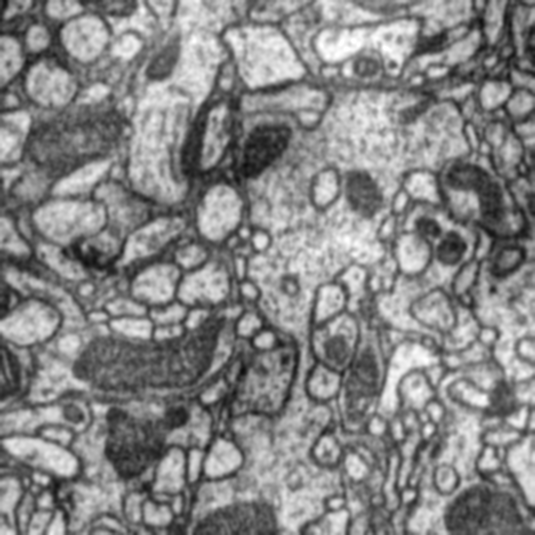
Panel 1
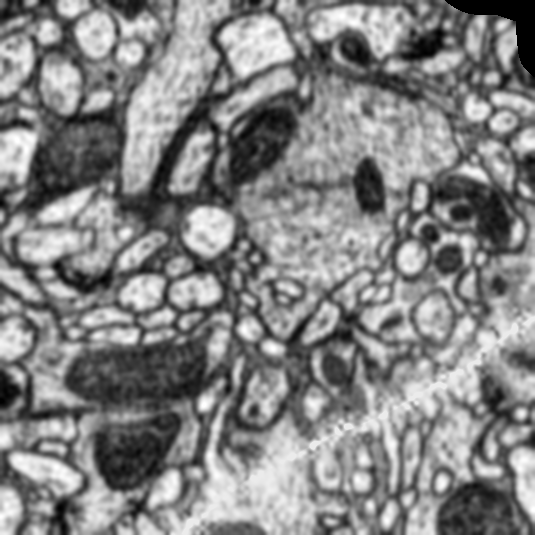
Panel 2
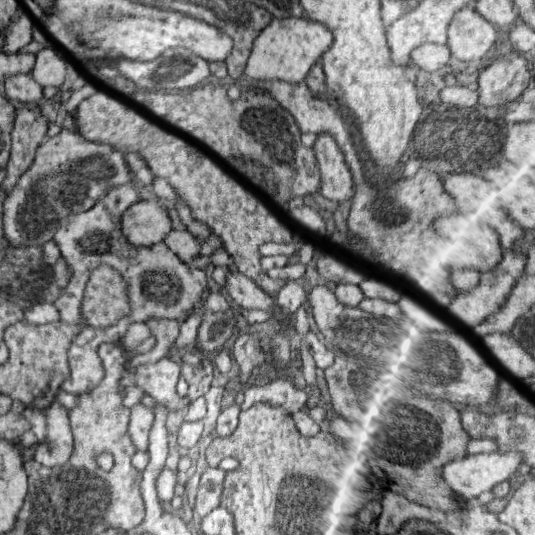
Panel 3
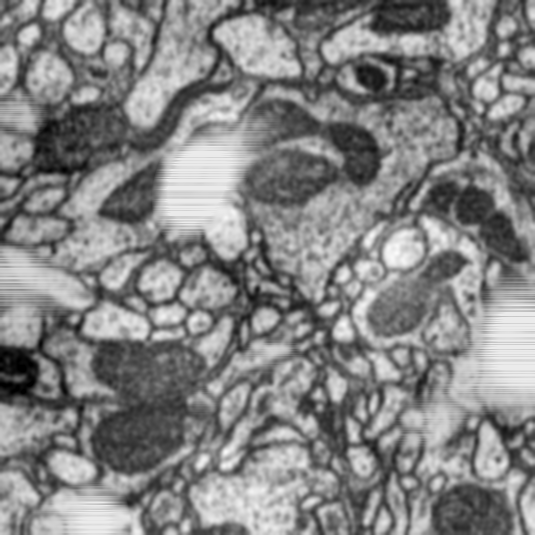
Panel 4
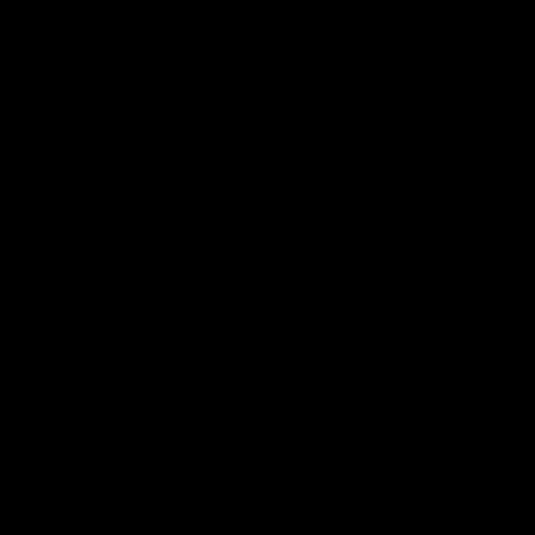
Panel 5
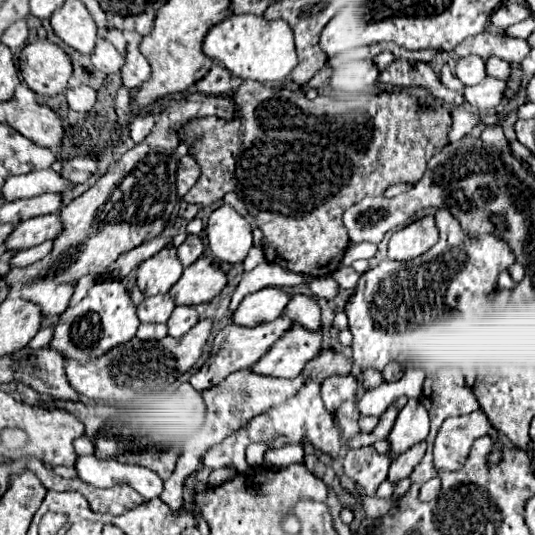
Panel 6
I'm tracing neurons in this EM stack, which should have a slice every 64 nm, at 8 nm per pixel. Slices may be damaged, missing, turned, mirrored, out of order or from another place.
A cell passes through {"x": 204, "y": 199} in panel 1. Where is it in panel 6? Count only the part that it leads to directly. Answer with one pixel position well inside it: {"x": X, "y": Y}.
{"x": 230, "y": 236}

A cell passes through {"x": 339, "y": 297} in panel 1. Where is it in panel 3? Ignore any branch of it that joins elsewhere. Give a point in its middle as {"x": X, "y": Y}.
{"x": 240, "y": 289}

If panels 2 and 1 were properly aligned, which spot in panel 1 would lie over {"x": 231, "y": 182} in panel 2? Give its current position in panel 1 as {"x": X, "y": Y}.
{"x": 242, "y": 169}

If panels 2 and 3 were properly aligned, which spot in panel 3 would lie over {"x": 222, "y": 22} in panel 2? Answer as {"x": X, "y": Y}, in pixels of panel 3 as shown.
{"x": 319, "y": 25}

